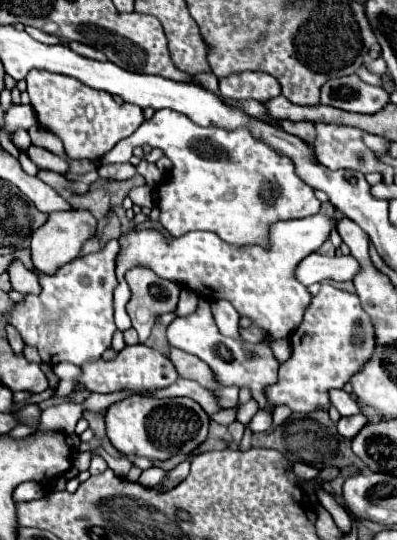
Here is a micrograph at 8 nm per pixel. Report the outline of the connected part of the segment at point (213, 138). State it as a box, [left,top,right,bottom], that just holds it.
[100,109,320,247]

